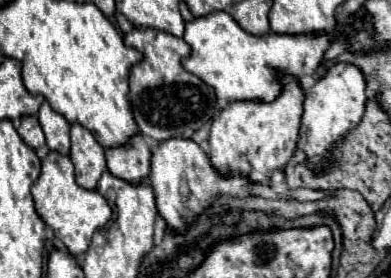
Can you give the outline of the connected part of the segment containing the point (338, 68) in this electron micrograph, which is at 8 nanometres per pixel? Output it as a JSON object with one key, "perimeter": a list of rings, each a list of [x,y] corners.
{"perimeter":[[[338,62],[332,68],[328,68],[326,74],[318,78],[318,82],[306,92],[300,138],[304,140],[304,152],[312,168],[324,166],[324,154],[328,152],[328,148],[336,140],[340,140],[344,132],[348,132],[360,122],[364,114],[364,104],[366,104],[366,80],[362,76],[362,70],[350,62]]]}

